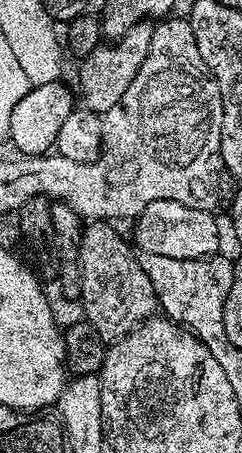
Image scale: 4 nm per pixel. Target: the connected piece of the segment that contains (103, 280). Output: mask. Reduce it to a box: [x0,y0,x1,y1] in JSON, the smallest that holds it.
[78,223,158,343]

